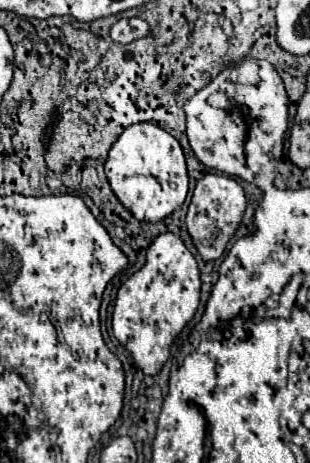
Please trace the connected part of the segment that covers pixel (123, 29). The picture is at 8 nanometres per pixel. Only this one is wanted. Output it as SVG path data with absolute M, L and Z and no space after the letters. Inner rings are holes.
M123 18L111 26L111 38L119 44L129 44L143 36L151 36L151 30L149 30L149 24L141 18L133 18L133 20Z

